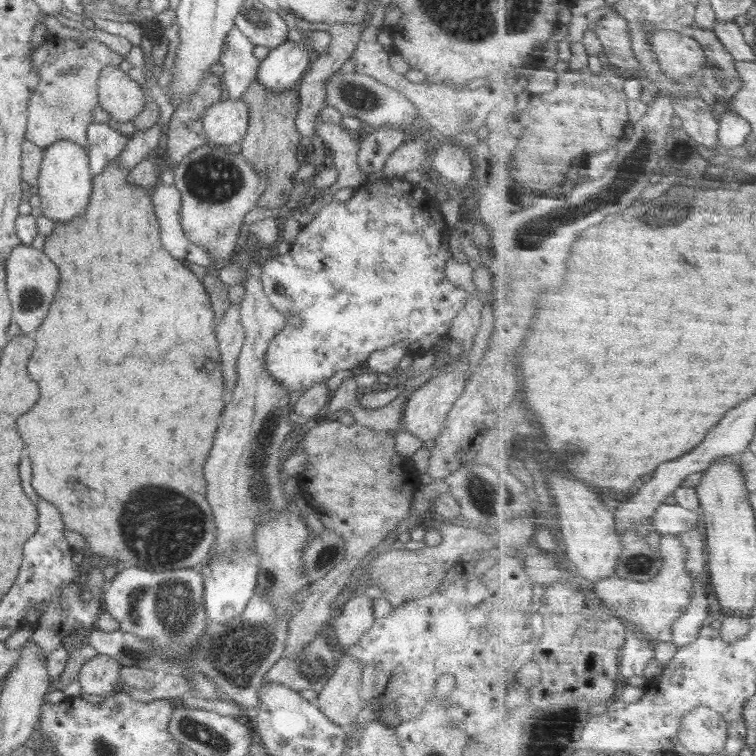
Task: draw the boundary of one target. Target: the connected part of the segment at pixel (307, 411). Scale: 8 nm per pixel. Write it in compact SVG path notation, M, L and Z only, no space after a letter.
M317 382L310 386L306 392L295 397L294 413L300 427L315 421L315 415L330 402L327 382Z

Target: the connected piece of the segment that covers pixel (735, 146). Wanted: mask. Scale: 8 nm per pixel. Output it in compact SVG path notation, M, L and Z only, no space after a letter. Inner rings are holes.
M731 109L725 115L720 115L720 144L731 152L741 153L746 141L753 136L753 125L733 112Z

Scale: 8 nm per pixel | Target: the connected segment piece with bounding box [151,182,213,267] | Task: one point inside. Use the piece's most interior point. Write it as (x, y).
(167, 202)

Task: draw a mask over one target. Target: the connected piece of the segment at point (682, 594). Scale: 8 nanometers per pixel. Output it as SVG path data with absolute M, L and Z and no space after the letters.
M674 534L661 535L660 551L665 559L660 574L649 582L638 583L618 576L610 580L602 580L596 585L596 593L616 615L639 626L644 633L652 635L652 639L672 641L676 622L688 611L692 604L692 592L695 592L694 578L687 569L689 550L680 537Z

